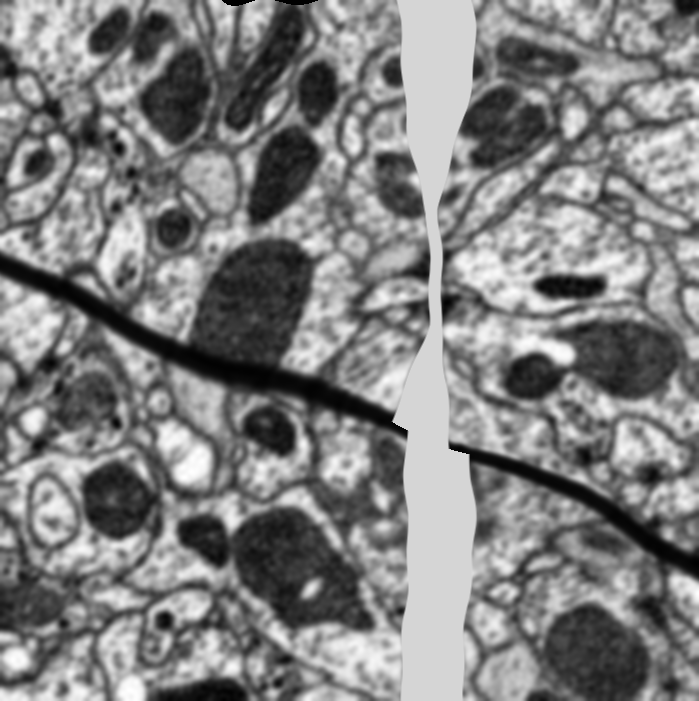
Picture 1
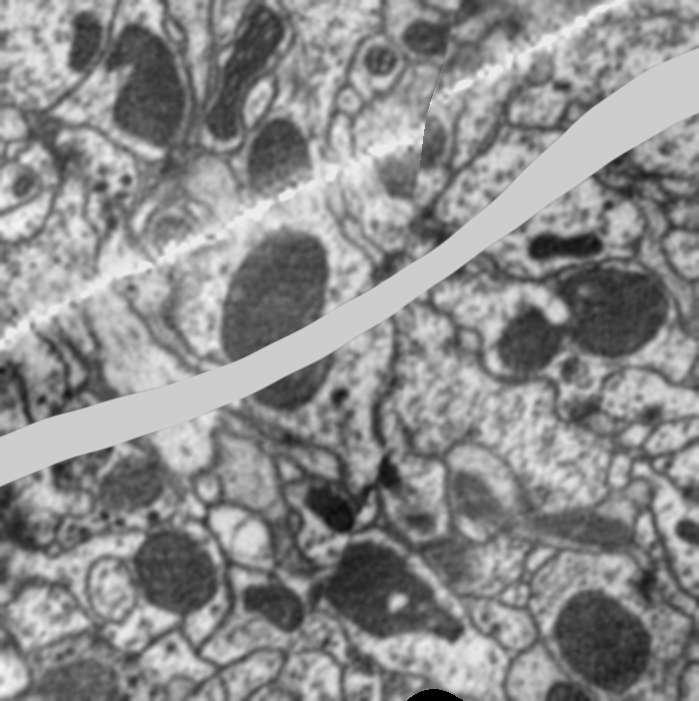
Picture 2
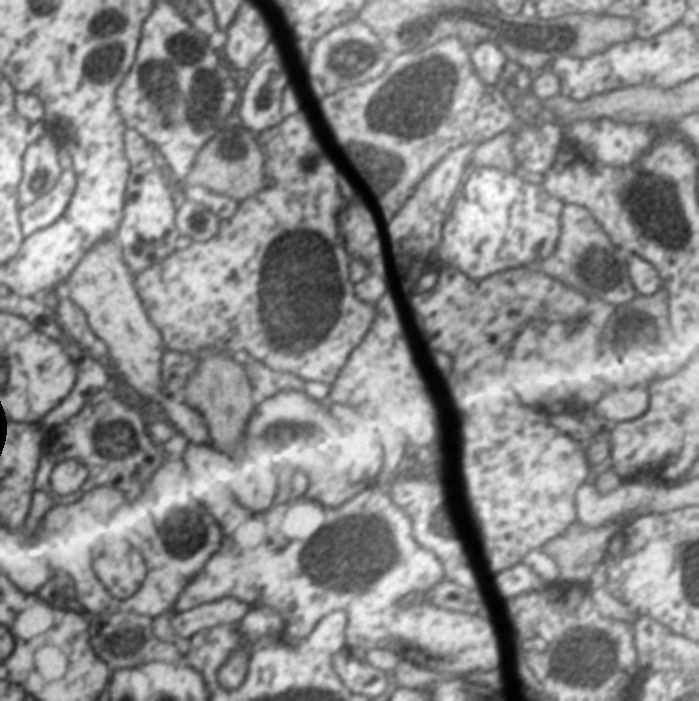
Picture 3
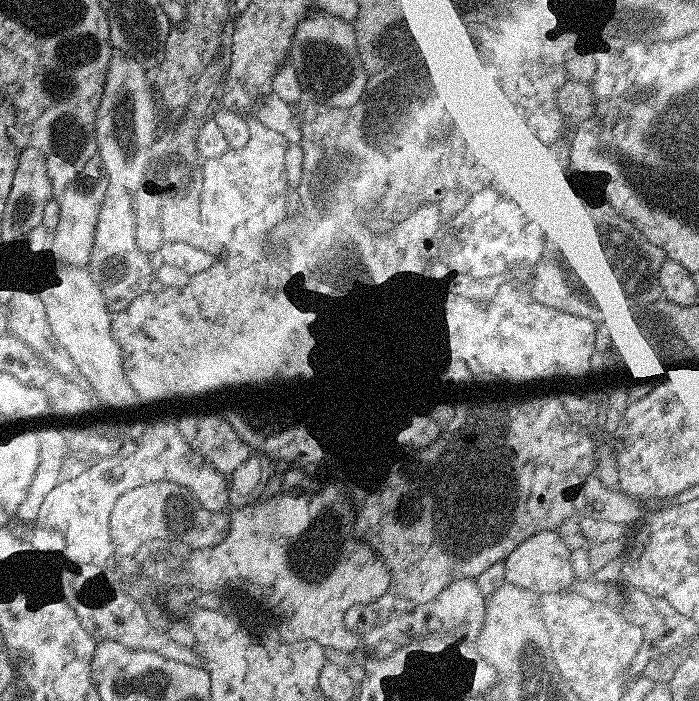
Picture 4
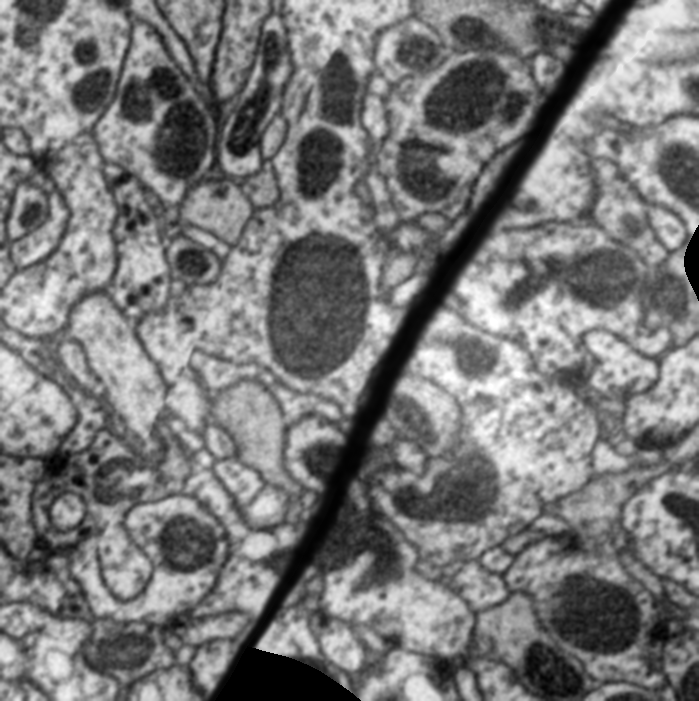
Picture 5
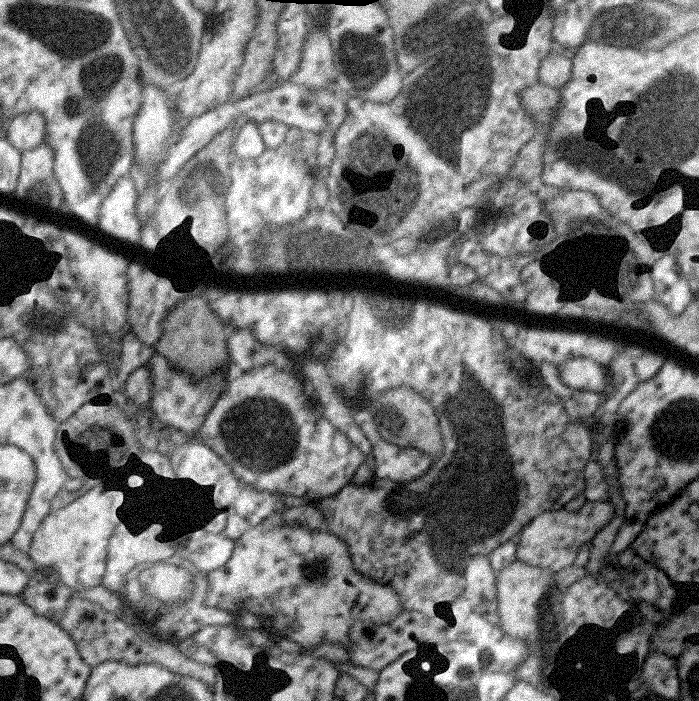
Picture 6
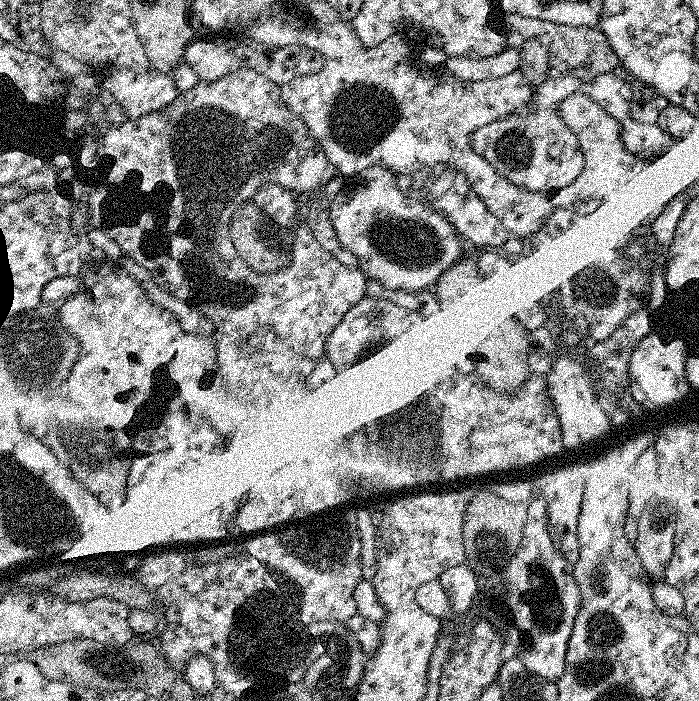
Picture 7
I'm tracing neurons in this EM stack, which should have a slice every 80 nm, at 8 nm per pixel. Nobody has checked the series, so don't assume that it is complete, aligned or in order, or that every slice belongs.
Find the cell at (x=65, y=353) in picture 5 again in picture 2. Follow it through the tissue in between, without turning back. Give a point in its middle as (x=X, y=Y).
(x=74, y=326)

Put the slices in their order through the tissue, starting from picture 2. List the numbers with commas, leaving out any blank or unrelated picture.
2, 1, 5, 3, 7, 4, 6

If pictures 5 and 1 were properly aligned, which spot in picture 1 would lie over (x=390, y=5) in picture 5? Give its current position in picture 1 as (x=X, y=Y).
(x=374, y=19)

